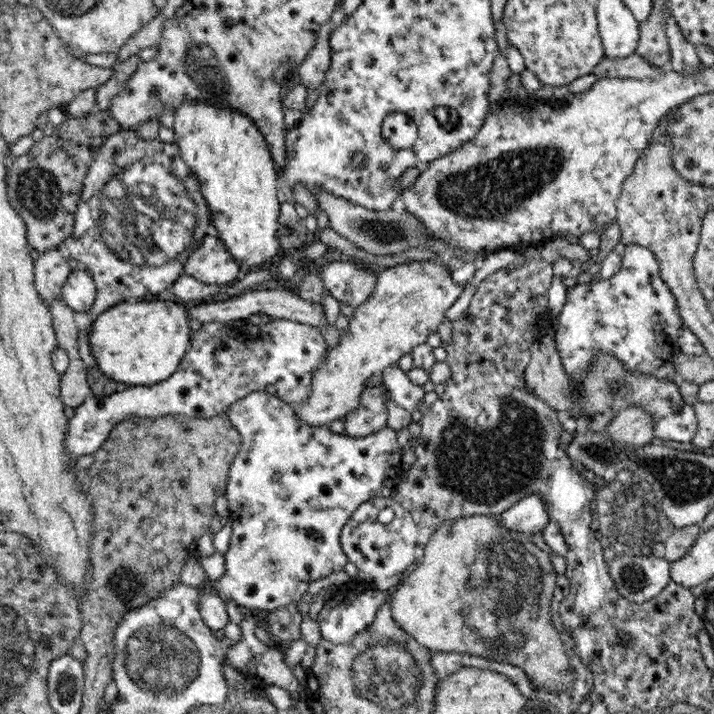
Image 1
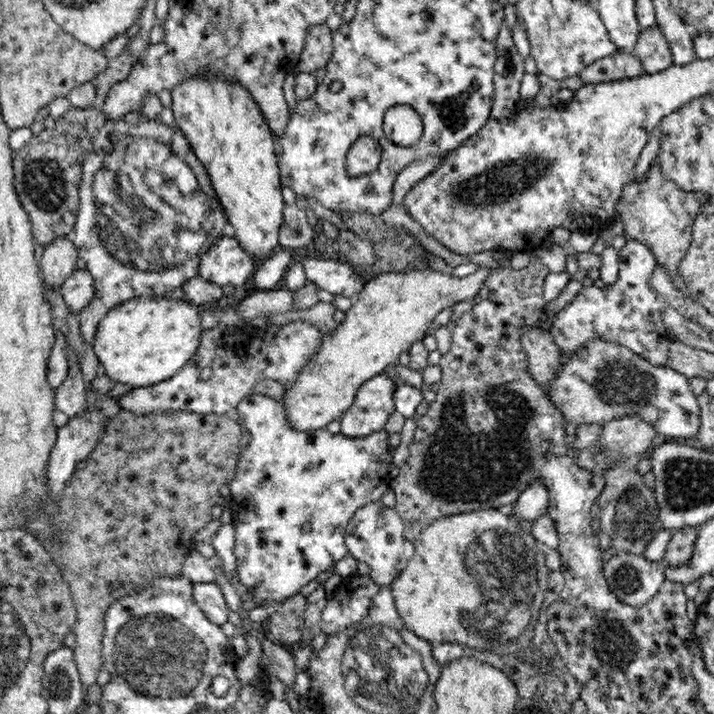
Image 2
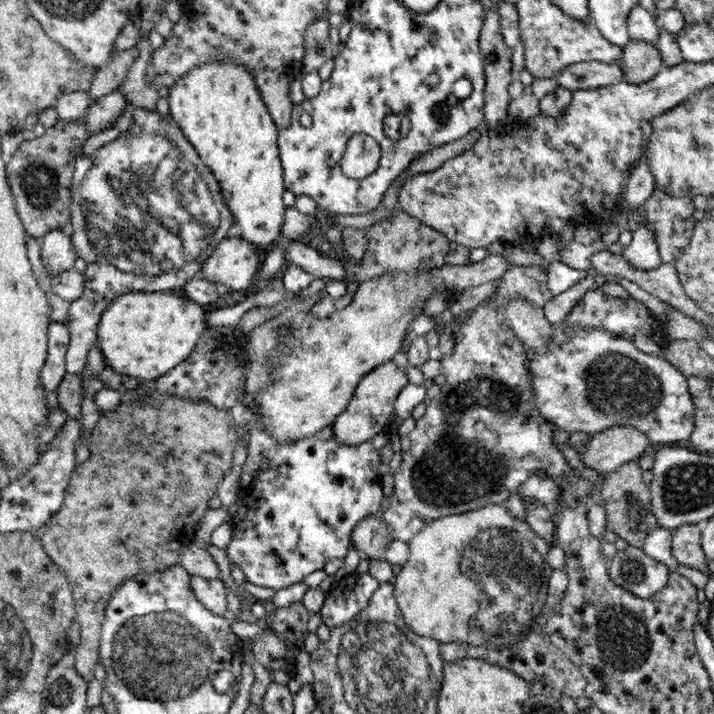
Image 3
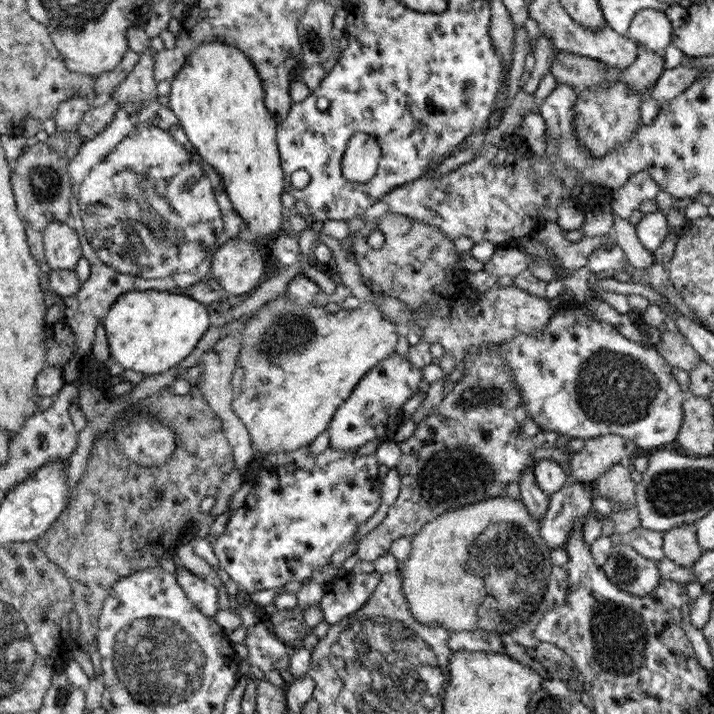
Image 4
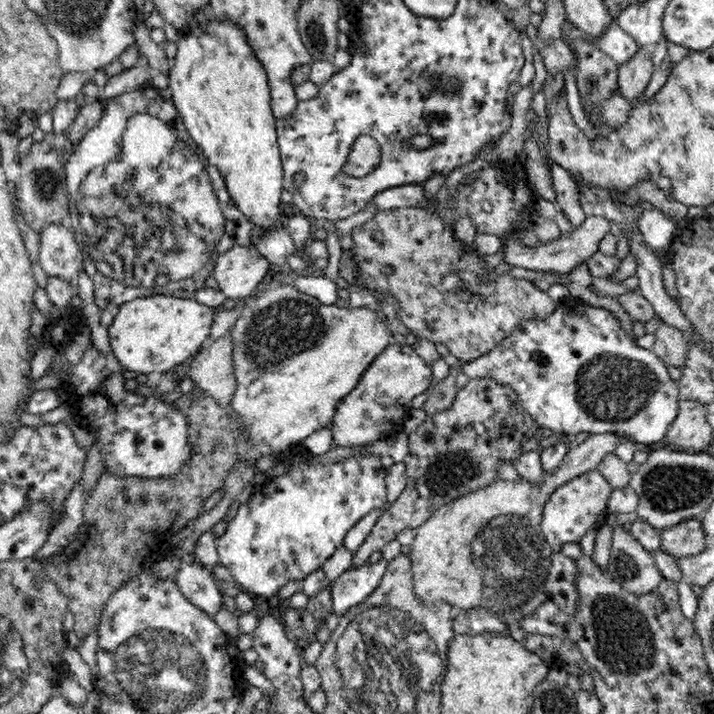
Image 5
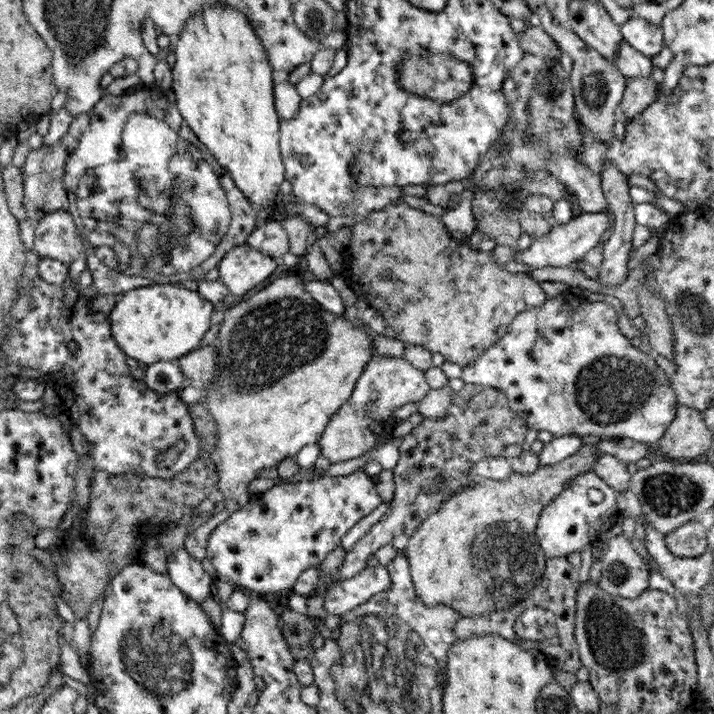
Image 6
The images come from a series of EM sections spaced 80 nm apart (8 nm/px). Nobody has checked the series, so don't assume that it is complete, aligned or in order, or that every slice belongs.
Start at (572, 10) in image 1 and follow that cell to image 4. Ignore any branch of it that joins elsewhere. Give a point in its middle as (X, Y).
(607, 45)

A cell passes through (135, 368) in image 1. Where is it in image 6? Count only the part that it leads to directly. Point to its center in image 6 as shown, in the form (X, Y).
(161, 322)

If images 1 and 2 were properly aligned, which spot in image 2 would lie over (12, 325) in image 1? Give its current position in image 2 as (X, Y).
(12, 329)

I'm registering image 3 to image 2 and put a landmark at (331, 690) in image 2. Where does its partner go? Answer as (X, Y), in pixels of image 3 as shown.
(333, 689)

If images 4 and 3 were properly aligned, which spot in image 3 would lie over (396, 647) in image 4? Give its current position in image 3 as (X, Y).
(393, 648)

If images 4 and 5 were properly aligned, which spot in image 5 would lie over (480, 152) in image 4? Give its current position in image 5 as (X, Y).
(484, 153)

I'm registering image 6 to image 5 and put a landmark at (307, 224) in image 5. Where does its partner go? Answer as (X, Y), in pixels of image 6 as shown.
(308, 223)

